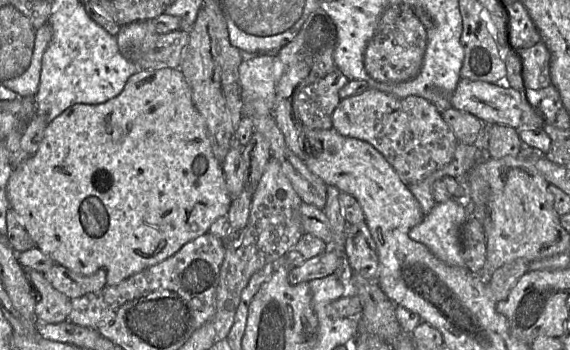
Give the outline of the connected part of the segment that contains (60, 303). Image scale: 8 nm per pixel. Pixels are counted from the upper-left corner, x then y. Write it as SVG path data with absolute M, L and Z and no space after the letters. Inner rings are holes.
M26 269L29 281L38 296L35 305L37 323L56 324L67 320L70 301L66 295L56 290L45 278L44 273Z

